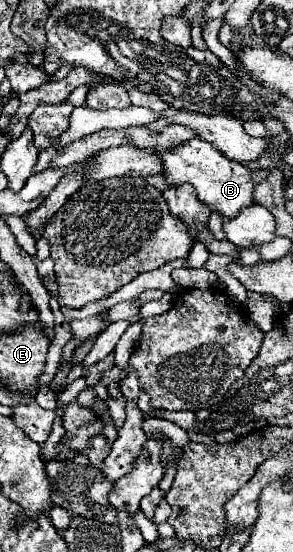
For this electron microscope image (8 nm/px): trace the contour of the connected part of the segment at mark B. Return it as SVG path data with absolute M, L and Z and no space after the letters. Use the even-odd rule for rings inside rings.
M192 139L192 141L186 141L184 145L164 149L162 159L164 159L164 179L168 185L182 185L182 183L194 185L198 199L228 219L236 217L244 207L250 207L256 203L254 187L262 183L264 177L268 177L264 169L250 171L248 167L236 161L228 161L228 157L224 157L218 149L214 149L202 139Z

